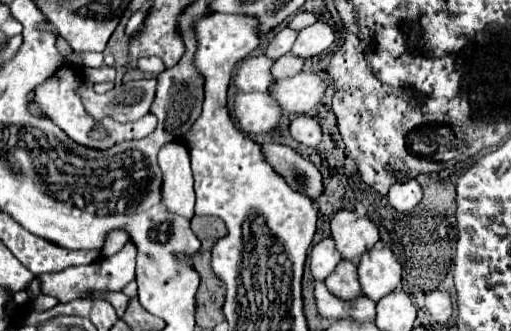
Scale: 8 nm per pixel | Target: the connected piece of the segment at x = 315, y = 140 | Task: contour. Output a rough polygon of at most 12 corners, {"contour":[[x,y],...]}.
{"contour":[[298,115],[290,135],[308,147],[316,147],[322,129],[316,119]]}

